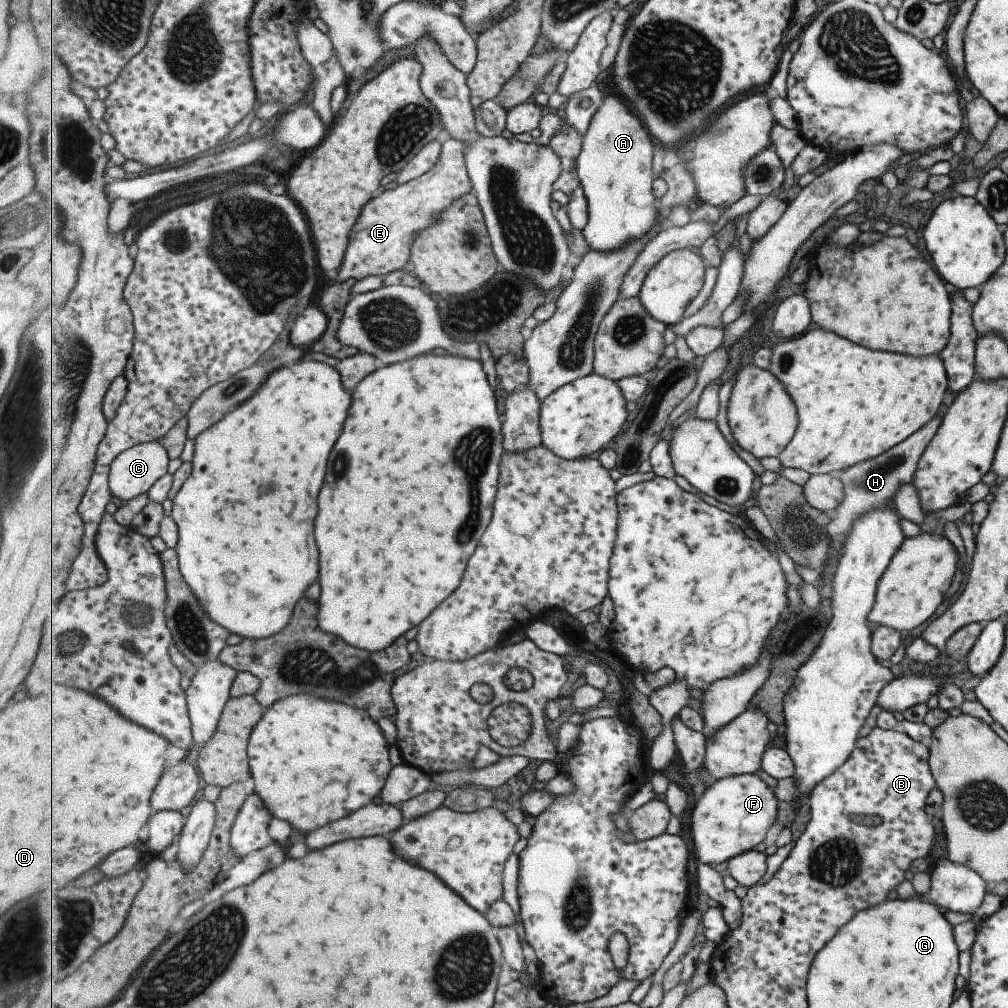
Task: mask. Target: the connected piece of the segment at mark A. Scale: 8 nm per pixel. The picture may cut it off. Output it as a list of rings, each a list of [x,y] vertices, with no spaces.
[[[615,94],[604,98],[604,103],[592,118],[583,137],[582,152],[576,164],[576,171],[582,182],[581,188],[585,191],[590,210],[590,219],[583,232],[591,249],[612,251],[633,239],[641,238],[656,225],[658,214],[653,196],[655,144],[651,134],[645,130],[643,122],[625,106],[625,98]]]

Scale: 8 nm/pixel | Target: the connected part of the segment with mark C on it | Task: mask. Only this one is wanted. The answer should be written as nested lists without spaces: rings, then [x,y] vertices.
[[[161,440],[128,448],[112,462],[109,486],[119,500],[147,493],[169,470],[169,453]]]

